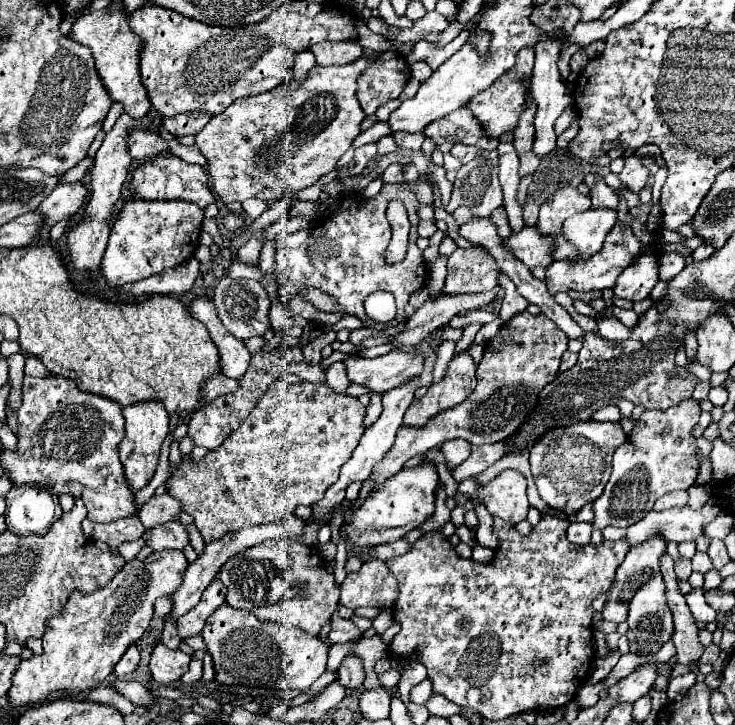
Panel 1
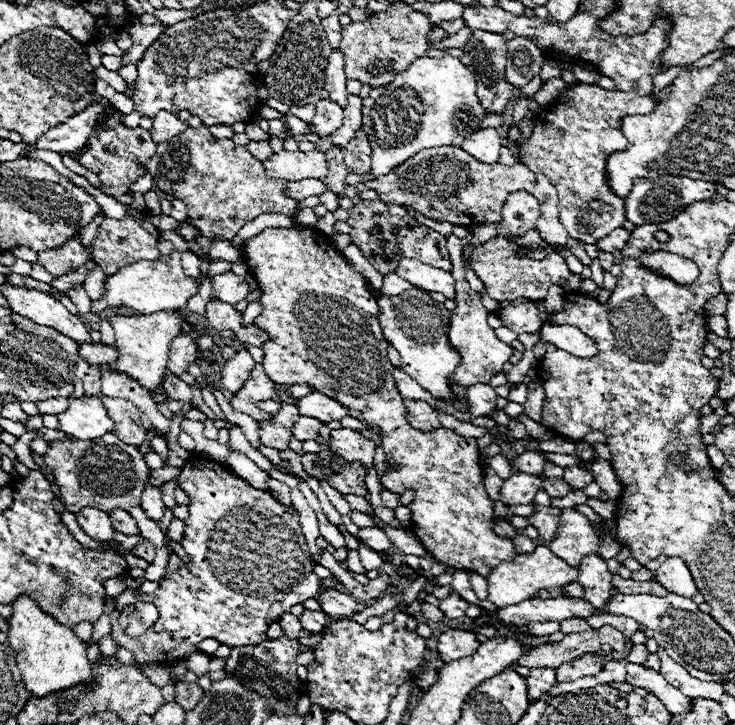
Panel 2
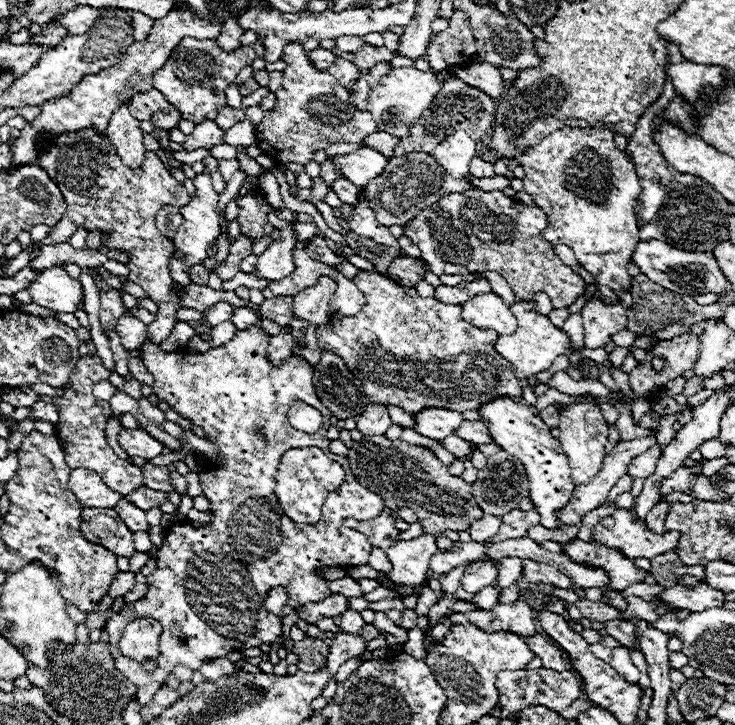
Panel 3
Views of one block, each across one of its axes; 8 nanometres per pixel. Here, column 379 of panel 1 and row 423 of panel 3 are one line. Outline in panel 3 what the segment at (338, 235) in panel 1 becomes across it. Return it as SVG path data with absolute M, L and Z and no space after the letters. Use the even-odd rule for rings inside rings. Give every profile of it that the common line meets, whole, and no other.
M260 326L238 330L230 342L198 356L185 350L164 352L160 344L148 340L140 352L144 366L156 380L152 386L154 394L162 402L168 402L174 412L190 418L194 426L202 426L210 442L226 456L224 466L209 464L199 473L204 496L212 504L210 526L170 526L158 550L156 570L148 576L146 596L138 602L124 604L104 626L110 634L108 644L116 668L136 684L136 702L144 706L152 702L154 694L178 664L198 670L204 662L224 658L228 652L274 644L282 634L282 624L280 616L270 614L262 604L268 592L274 586L282 586L288 592L282 616L288 616L308 602L324 600L330 592L328 582L312 570L366 564L372 544L364 534L345 527L342 522L344 518L376 518L384 510L384 500L356 480L346 456L336 456L328 450L330 440L326 438L326 430L332 412L320 402L314 390L312 366L302 356L288 356L278 366L270 364L268 334ZM294 400L302 400L322 414L324 426L316 434L300 432L288 422L286 412ZM310 446L322 448L330 460L340 462L346 478L335 493L328 495L318 524L298 524L278 504L274 474L286 450ZM138 618L158 620L164 628L154 672L132 672L132 660L118 650L124 628Z

